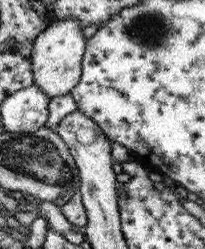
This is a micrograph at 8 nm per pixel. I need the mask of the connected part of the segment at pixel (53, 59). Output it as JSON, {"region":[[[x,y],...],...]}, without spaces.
{"region":[[[53,18],[46,30],[37,36],[31,54],[33,82],[51,100],[66,96],[79,83],[82,74],[82,59],[86,50],[83,29],[77,20]]]}

